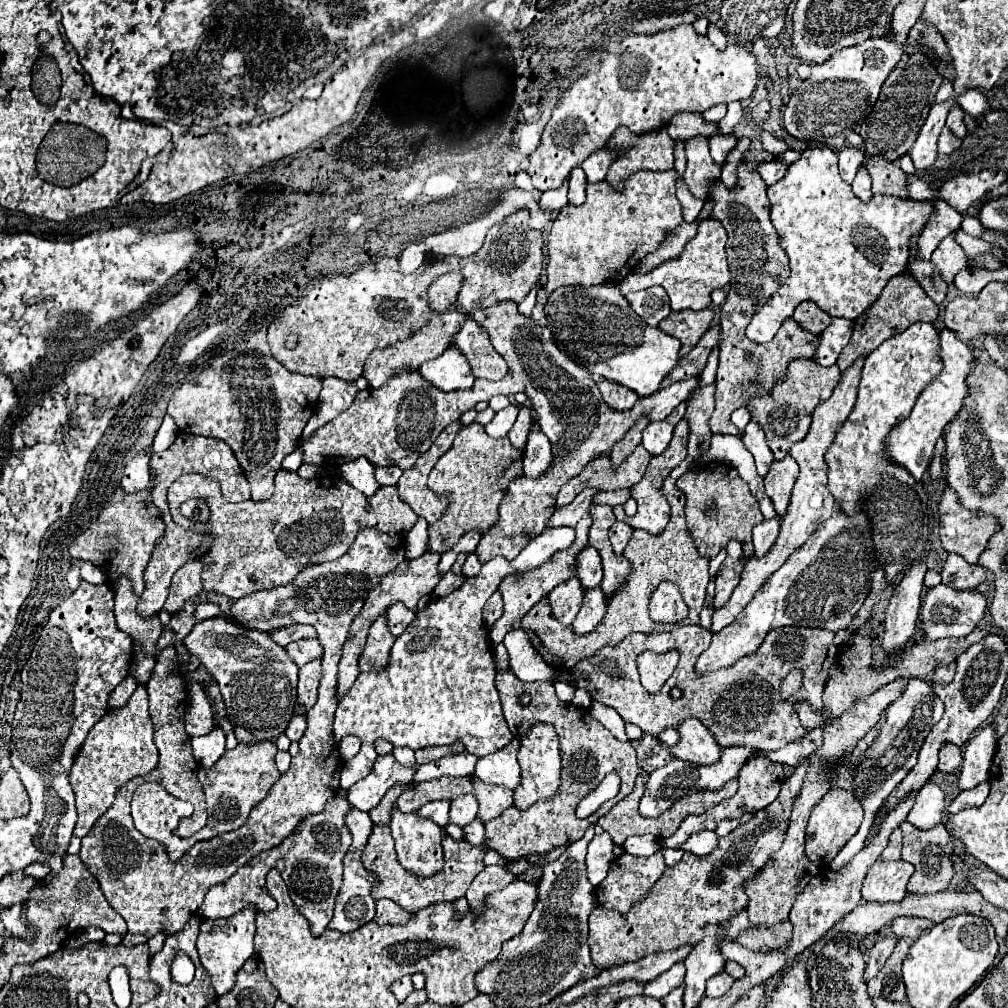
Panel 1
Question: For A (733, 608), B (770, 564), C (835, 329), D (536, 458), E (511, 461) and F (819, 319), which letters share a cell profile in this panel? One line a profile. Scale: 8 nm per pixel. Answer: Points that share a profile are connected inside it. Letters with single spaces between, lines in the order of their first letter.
A B
C
D
E
F

